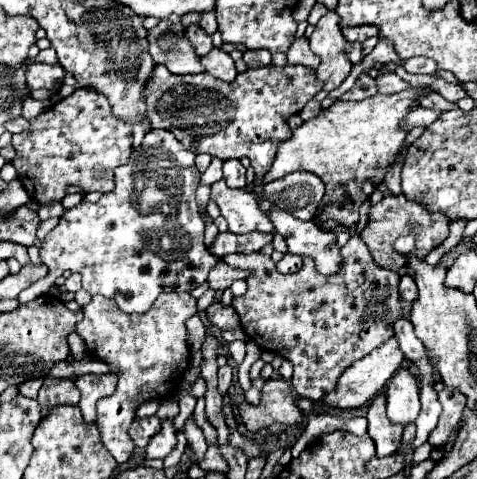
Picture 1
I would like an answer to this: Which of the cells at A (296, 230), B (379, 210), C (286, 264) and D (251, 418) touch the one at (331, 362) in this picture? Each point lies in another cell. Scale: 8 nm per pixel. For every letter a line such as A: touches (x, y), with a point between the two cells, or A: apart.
A: touches (321, 272)
B: touches (373, 259)
C: touches (289, 273)
D: touches (292, 389)

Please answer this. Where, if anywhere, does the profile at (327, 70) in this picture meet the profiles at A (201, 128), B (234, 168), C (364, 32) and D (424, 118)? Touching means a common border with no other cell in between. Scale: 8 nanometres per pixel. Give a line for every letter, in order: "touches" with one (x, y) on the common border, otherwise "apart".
A: touches (319, 79)
B: apart
C: touches (343, 35)
D: apart

